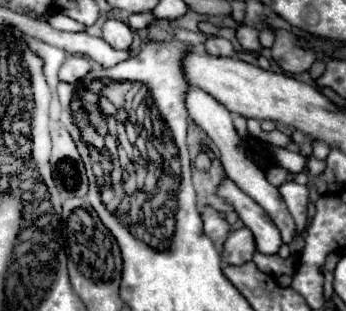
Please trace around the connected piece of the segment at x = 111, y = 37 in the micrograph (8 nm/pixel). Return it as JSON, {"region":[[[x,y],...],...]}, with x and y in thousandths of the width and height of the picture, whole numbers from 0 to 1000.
{"region":[[[309,61],[298,74],[298,125],[332,158],[367,158],[384,132],[384,100],[344,61]]]}

